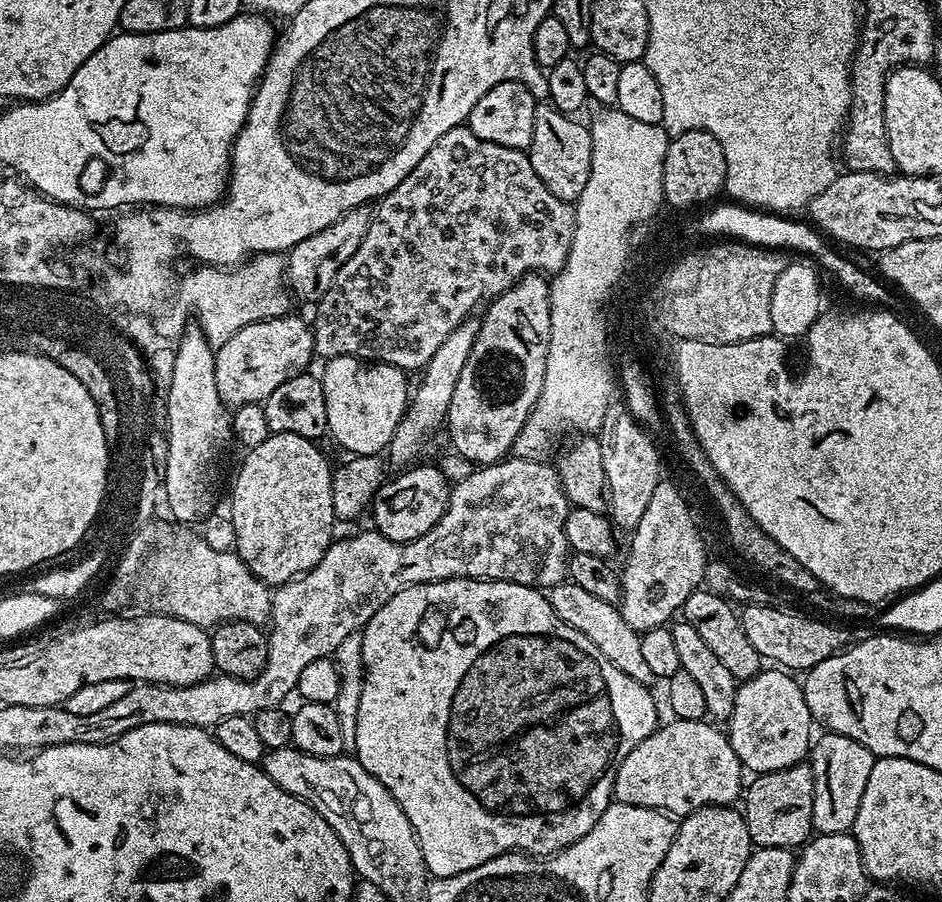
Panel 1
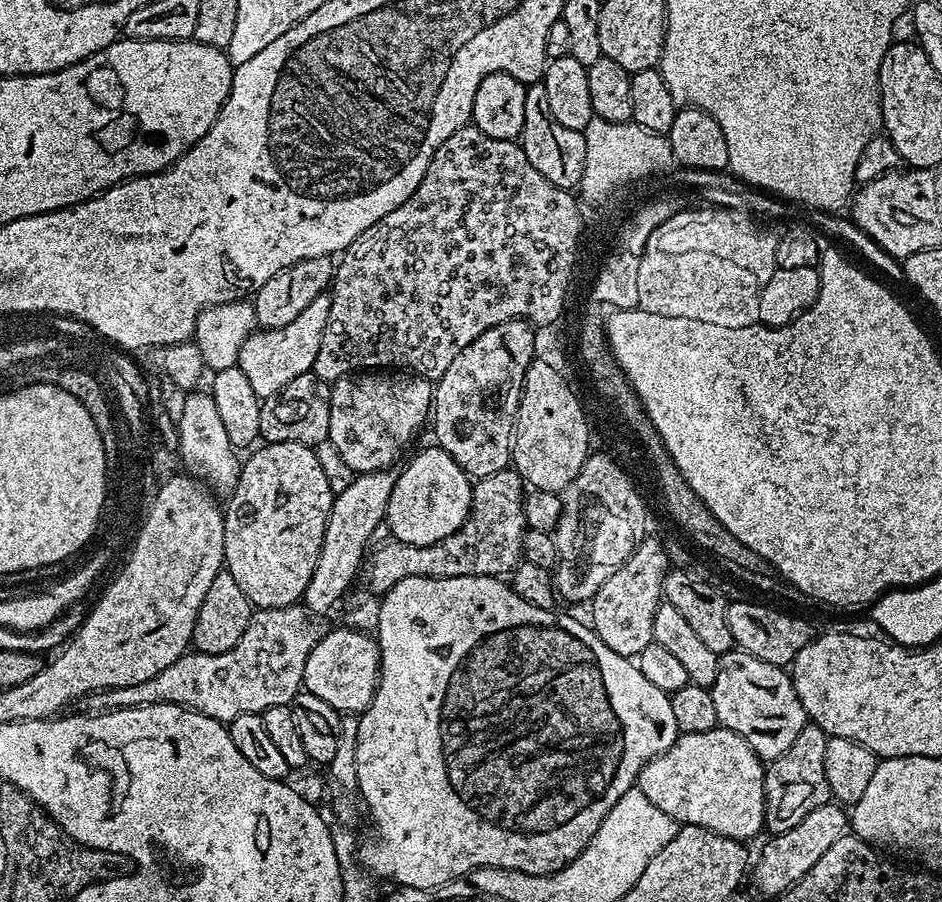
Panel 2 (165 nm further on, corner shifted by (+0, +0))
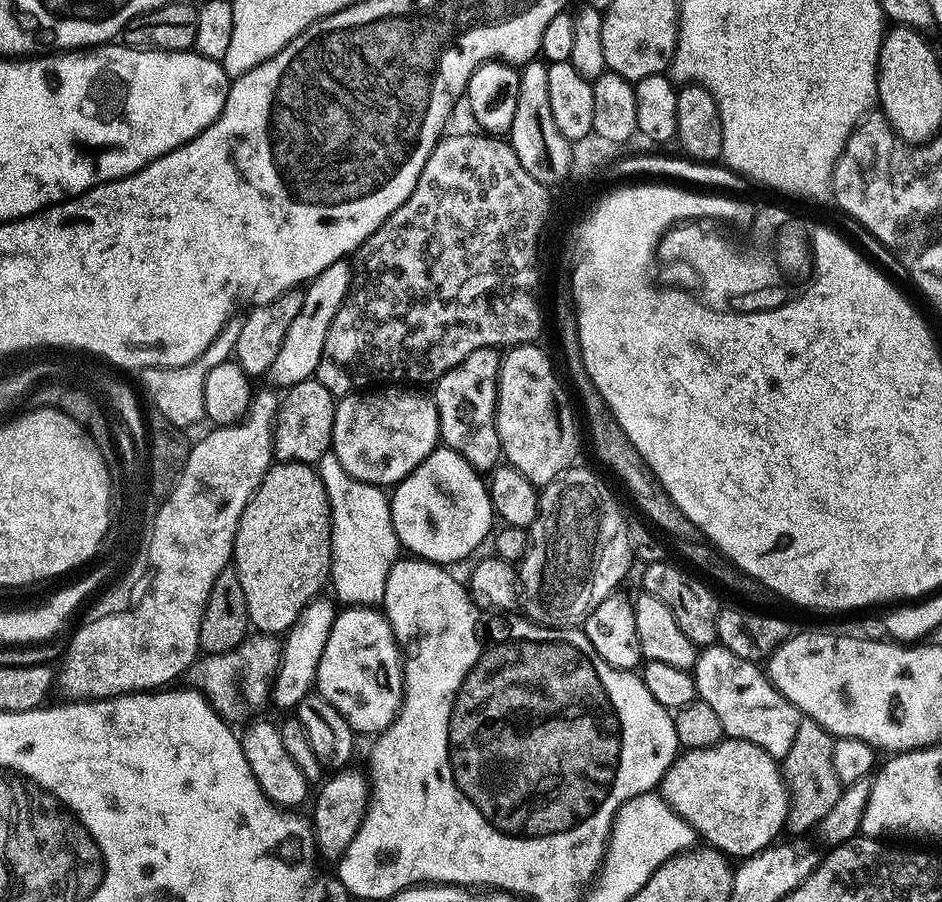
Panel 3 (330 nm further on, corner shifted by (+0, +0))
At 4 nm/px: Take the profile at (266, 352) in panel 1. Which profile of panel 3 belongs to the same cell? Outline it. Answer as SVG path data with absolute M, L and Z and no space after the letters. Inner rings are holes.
M347 259L334 262L322 270L307 285L303 293L304 301L298 316L294 322L290 323L290 328L286 330L285 340L281 342L281 349L278 350L277 357L273 364L269 366L266 376L284 388L303 380L313 379L316 375L316 367L322 358L322 346L326 342L326 334L330 330L330 322L334 322L334 314L342 306L342 302L348 296L348 289L351 288L354 279L353 265L348 265Z

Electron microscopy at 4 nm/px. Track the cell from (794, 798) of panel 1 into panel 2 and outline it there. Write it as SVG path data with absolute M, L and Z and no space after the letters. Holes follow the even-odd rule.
M811 722L804 725L794 746L771 761L764 770L764 828L775 834L793 830L812 810L833 799L826 782L826 746L828 733Z

